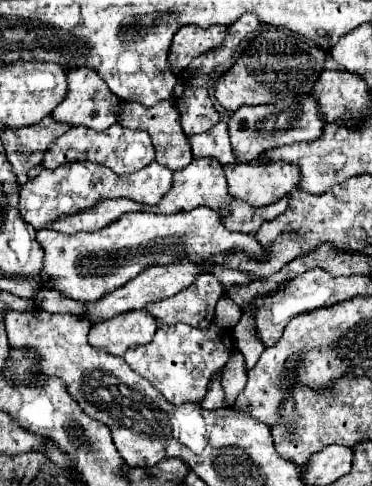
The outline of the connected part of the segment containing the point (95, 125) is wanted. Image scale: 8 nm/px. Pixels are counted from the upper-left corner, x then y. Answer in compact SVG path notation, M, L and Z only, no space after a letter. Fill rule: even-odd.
M73 69L67 71L67 83L69 83L69 93L67 97L53 109L51 117L59 123L69 123L69 125L85 125L95 131L105 131L107 127L117 123L117 115L121 113L121 107L125 105L123 99L117 99L105 85L105 81L89 69Z

